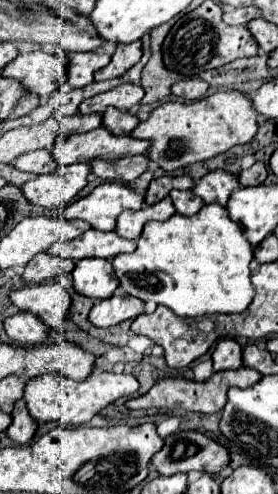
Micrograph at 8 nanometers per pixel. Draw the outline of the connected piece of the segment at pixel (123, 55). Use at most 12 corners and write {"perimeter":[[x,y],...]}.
{"perimeter":[[141,40],[117,44],[109,66],[95,80],[123,76],[141,60]]}

